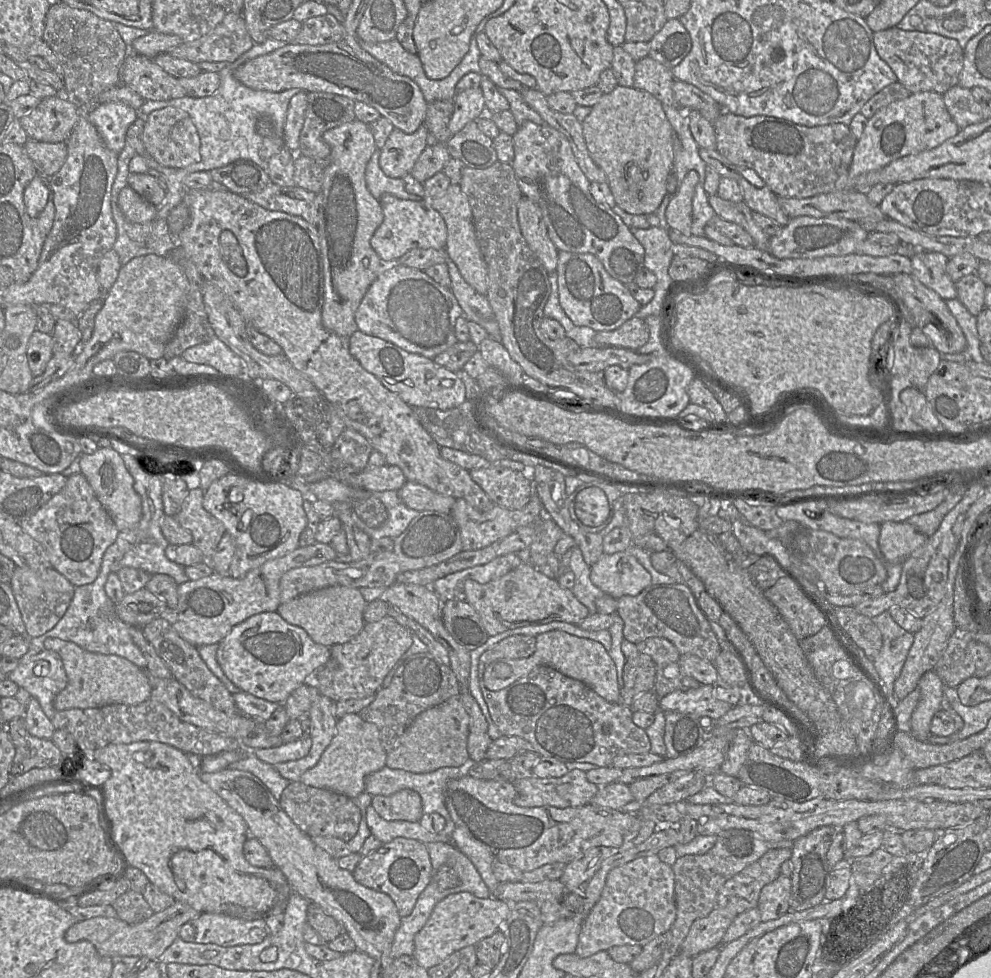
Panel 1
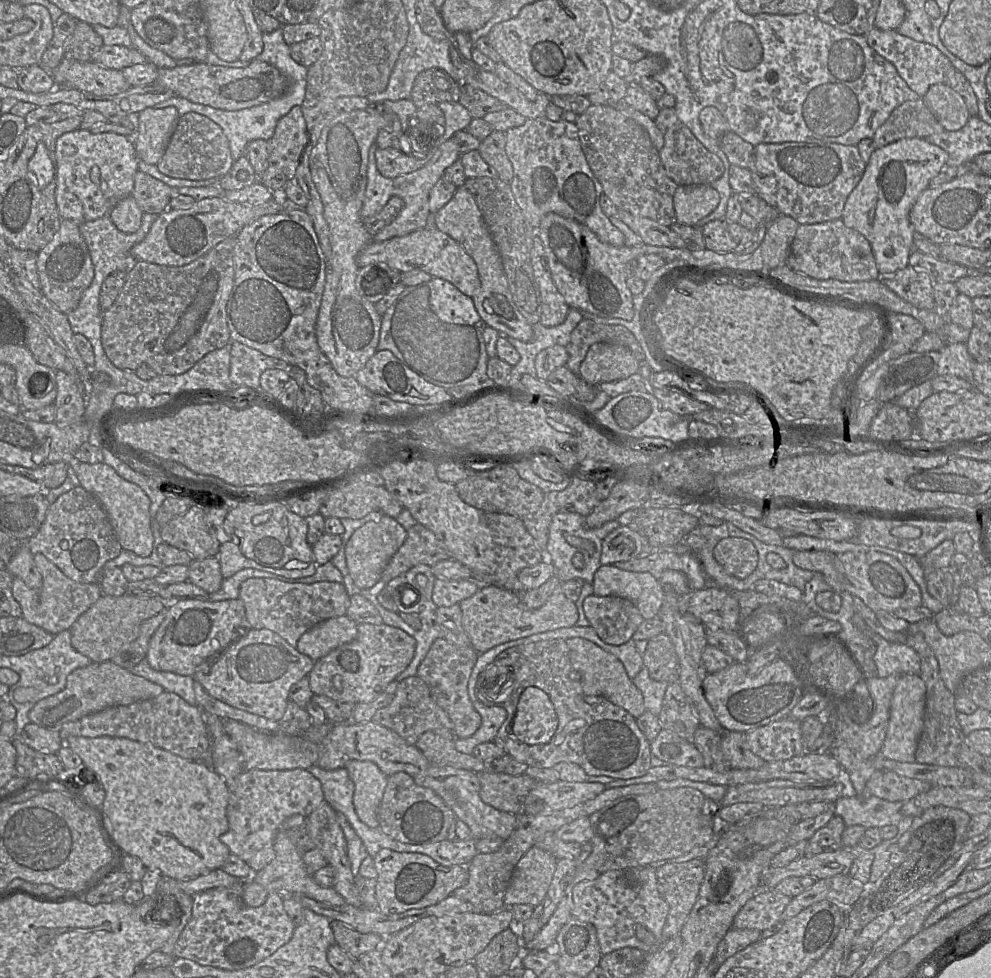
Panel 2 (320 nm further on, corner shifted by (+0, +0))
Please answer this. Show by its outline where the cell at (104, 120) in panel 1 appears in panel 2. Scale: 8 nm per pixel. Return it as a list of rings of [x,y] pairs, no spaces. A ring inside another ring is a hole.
[[[77,129],[62,134],[56,142],[57,186],[56,204],[62,219],[78,224],[109,215],[111,209],[123,198],[132,194],[134,176],[138,171],[139,157],[132,137],[114,132],[92,133],[90,129]]]

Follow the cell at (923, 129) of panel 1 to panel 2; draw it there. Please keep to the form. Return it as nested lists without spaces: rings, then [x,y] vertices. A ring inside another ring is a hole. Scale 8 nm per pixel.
[[[925,138],[900,139],[872,152],[861,180],[847,197],[841,219],[869,241],[881,277],[909,265],[915,239],[910,210],[931,179],[946,167],[948,158],[945,150]]]

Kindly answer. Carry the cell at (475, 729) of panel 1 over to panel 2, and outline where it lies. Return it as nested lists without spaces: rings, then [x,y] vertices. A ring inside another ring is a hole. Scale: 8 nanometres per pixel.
[[[440,637],[431,645],[416,674],[428,685],[436,704],[447,713],[453,723],[453,734],[460,739],[471,737],[481,725],[481,716],[468,695],[468,682],[478,655],[472,647],[459,647]]]

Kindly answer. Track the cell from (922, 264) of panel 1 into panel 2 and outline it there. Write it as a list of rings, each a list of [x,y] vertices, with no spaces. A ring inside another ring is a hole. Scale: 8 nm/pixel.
[[[908,265],[881,279],[890,290],[917,308],[934,309],[934,282],[926,271]]]

